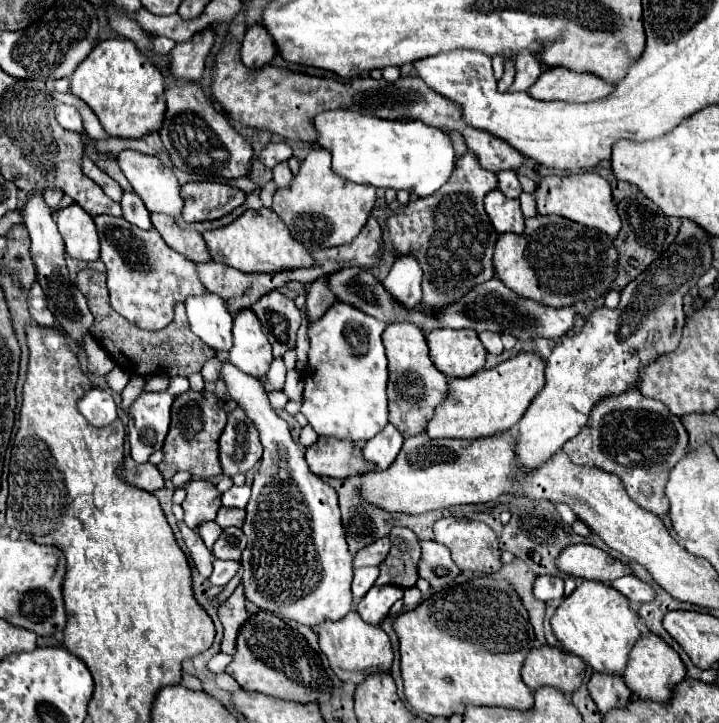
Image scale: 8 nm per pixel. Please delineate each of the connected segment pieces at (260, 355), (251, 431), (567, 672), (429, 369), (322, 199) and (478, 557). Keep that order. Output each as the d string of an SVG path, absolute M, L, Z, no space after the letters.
M241 310L233 324L233 348L229 362L255 378L265 378L271 366L273 354L267 336L261 330L257 316L251 310Z
M233 408L219 440L219 462L225 476L245 474L261 460L263 446L257 428L241 408Z
M541 646L531 648L523 668L521 676L523 682L537 690L539 686L557 686L565 692L565 696L571 696L585 678L585 662L569 652L563 652L557 646Z
M393 322L383 332L383 344L387 350L389 360L389 384L387 384L387 398L389 398L389 422L401 430L405 438L415 436L425 430L425 422L433 418L433 408L437 408L447 398L447 376L441 374L433 362L429 360L429 346L423 332L413 326L411 322Z
M315 148L301 162L301 170L297 176L293 176L289 186L275 192L271 210L285 222L291 236L299 240L307 250L321 250L349 244L365 226L373 204L373 186L355 184L335 176L331 170L331 154L323 148Z
M439 520L437 530L435 530L435 540L439 544L445 544L451 550L451 558L461 570L477 572L477 574L491 574L503 566L499 540L487 524L479 524L475 520Z

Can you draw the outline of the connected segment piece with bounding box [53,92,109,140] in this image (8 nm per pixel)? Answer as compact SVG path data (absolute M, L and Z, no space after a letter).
M53 92L53 98L59 100L59 102L65 102L65 104L73 104L73 106L79 110L79 114L81 114L81 118L83 118L83 122L85 122L85 132L87 132L93 140L107 140L107 138L109 138L109 134L103 130L103 126L99 124L97 116L93 114L93 110L91 110L81 98L73 96L71 92L67 92L67 94Z

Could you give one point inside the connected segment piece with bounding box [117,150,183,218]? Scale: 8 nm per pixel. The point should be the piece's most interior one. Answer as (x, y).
(157, 187)

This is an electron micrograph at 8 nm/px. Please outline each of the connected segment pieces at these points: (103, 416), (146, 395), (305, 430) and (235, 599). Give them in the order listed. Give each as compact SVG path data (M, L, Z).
M91 388L77 400L79 414L91 424L91 426L107 426L117 418L117 406L113 400L113 394L107 390Z
M175 376L170 378L170 384L165 392L141 392L139 398L129 408L129 444L131 456L135 462L147 462L155 450L161 450L163 440L169 430L169 412L173 400L183 392L189 390L190 384L186 377Z
M309 424L307 426L303 426L301 429L301 436L299 436L299 444L303 444L305 448L309 448L309 446L313 446L313 442L317 442L319 435Z
M239 586L221 606L219 606L219 620L223 622L225 634L221 642L221 652L235 654L235 642L237 642L237 630L249 620L249 614L245 610L245 596L243 588Z

